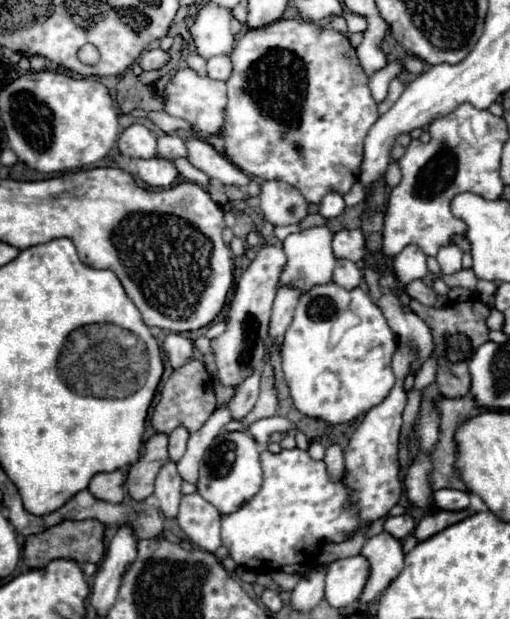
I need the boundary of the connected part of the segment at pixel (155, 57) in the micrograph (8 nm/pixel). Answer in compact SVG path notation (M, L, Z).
M153 47L153 49L143 51L141 57L139 57L139 65L143 67L143 71L159 69L159 67L163 67L167 61L169 61L169 55L167 55L163 49L159 49L159 47Z

